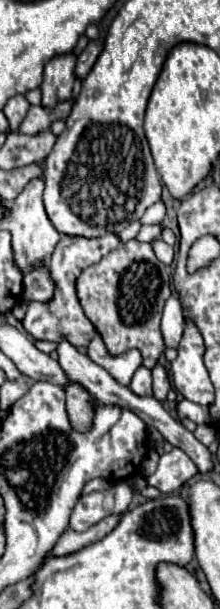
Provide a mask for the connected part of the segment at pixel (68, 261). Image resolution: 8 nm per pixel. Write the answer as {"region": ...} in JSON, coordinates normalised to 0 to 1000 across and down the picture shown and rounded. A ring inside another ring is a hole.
{"region":[[[286,386],[223,429],[223,448],[232,448],[232,458],[250,461],[250,481],[241,481],[232,494],[195,494],[195,498],[150,494],[132,501],[123,517],[105,524],[105,537],[123,540],[123,547],[150,550],[159,557],[205,557],[205,560],[250,560],[250,563],[323,560],[323,567],[341,567],[350,573],[386,573],[395,560],[414,560],[414,553],[432,553],[441,544],[414,534],[414,527],[386,521],[377,507],[359,501],[350,481],[341,481],[341,461],[377,442],[459,429],[468,419],[486,419],[505,409],[532,409],[532,406],[541,406],[532,386],[477,386],[477,389],[441,389],[441,392]]]}

